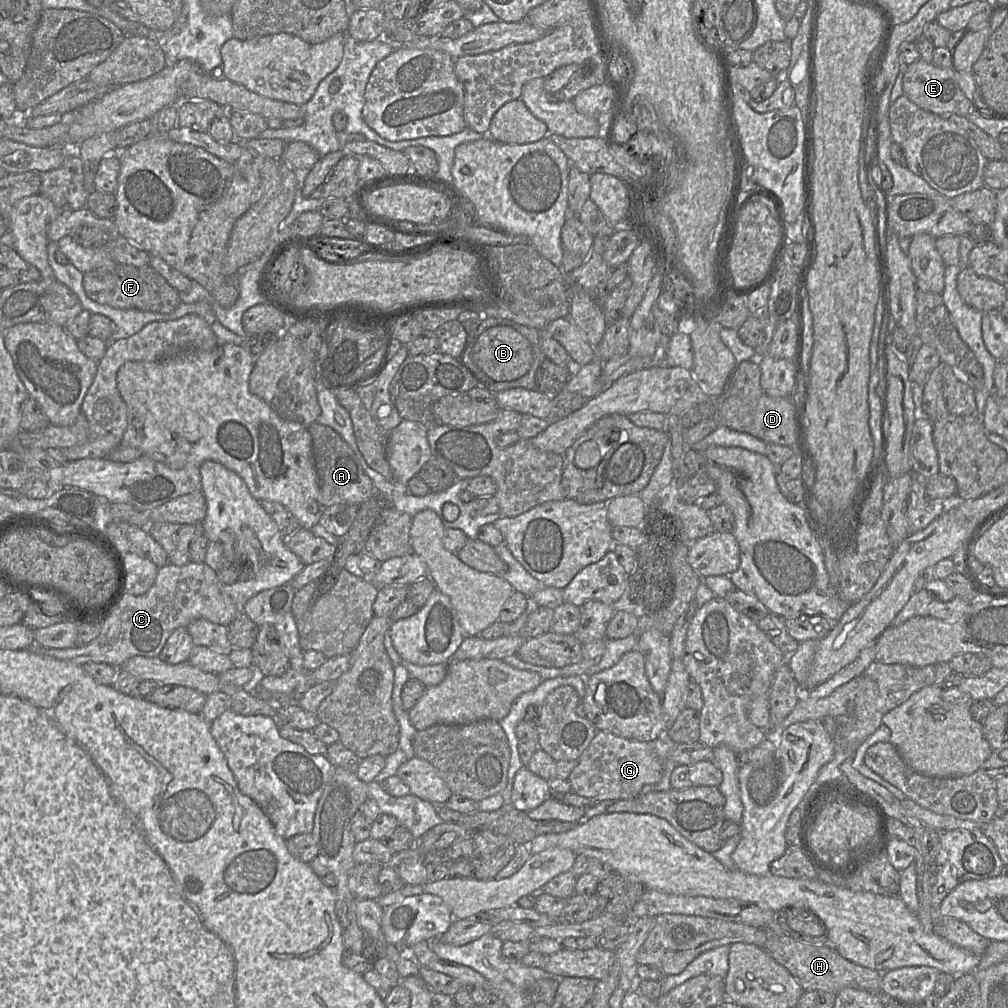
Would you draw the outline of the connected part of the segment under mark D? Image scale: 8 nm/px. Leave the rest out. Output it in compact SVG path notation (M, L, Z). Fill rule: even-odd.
M745 360L737 364L726 388L714 399L715 413L712 417L718 425L738 432L748 433L765 443L794 447L794 409L789 398L772 397L760 385L761 369L757 360Z

